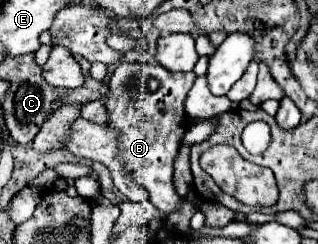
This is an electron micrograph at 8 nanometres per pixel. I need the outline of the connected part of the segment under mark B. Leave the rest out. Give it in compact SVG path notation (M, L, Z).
M121 62L115 72L111 74L109 86L107 86L107 100L105 100L105 110L107 110L107 122L109 126L117 132L117 158L121 160L123 174L131 176L135 182L143 184L147 192L151 194L151 202L155 208L159 208L165 214L171 214L177 210L179 196L173 190L171 176L173 176L173 158L181 146L183 134L189 126L189 118L183 112L183 100L189 92L189 88L195 82L193 72L169 72L159 64L143 64L143 62Z

